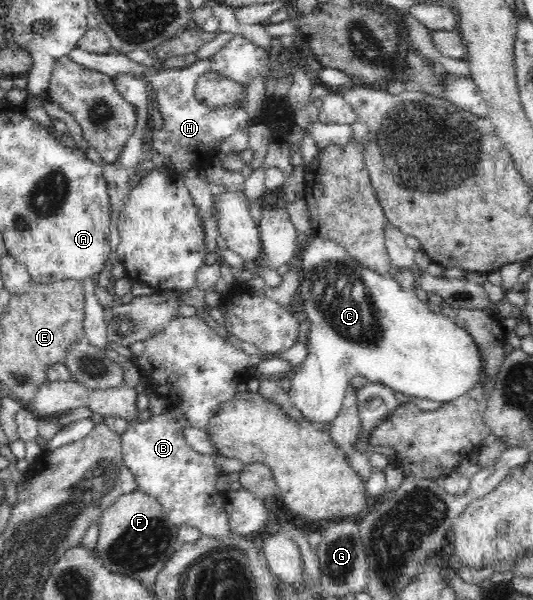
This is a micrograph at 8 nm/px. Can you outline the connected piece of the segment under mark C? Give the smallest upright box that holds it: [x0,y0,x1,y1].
[288,234,486,426]

